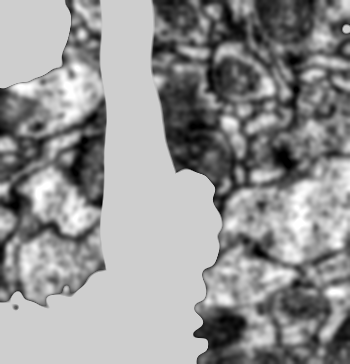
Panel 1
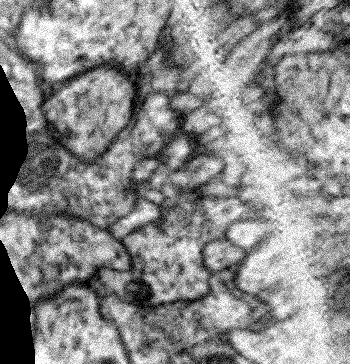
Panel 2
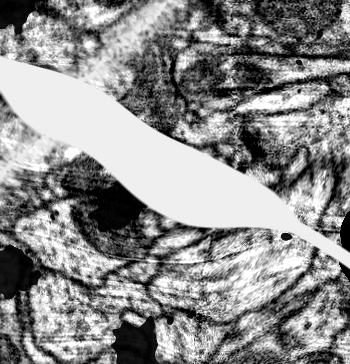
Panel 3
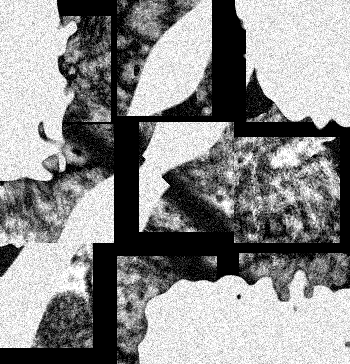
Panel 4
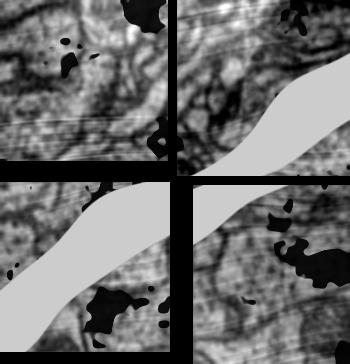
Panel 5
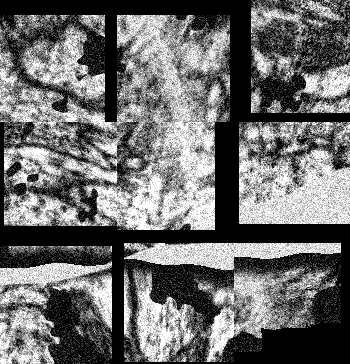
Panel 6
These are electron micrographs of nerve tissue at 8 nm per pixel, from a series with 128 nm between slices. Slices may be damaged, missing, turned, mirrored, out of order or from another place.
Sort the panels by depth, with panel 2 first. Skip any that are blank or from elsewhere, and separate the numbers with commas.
2, 5, 4, 6, 3, 1

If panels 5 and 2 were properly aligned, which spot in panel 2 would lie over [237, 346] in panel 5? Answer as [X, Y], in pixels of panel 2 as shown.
[269, 327]

